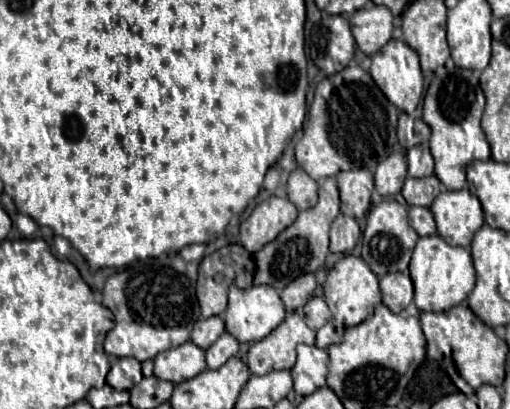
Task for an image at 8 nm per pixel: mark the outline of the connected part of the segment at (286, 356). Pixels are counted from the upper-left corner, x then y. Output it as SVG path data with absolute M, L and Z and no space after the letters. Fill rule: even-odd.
M291 313L265 339L249 347L247 365L251 373L265 375L271 371L291 369L295 365L297 343L315 345L315 331L309 329L299 313Z

